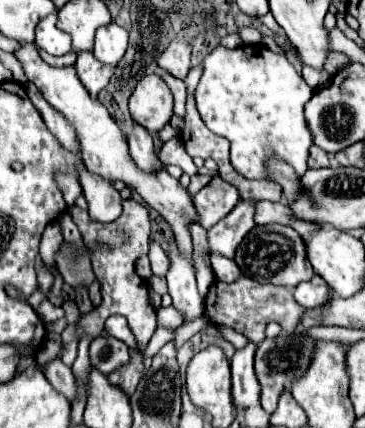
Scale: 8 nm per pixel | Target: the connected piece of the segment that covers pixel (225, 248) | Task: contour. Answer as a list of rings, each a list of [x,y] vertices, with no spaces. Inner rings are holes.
[[[239,200],[237,206],[215,226],[207,230],[209,250],[221,256],[233,258],[237,246],[247,236],[247,232],[255,226],[253,222],[253,200]]]

